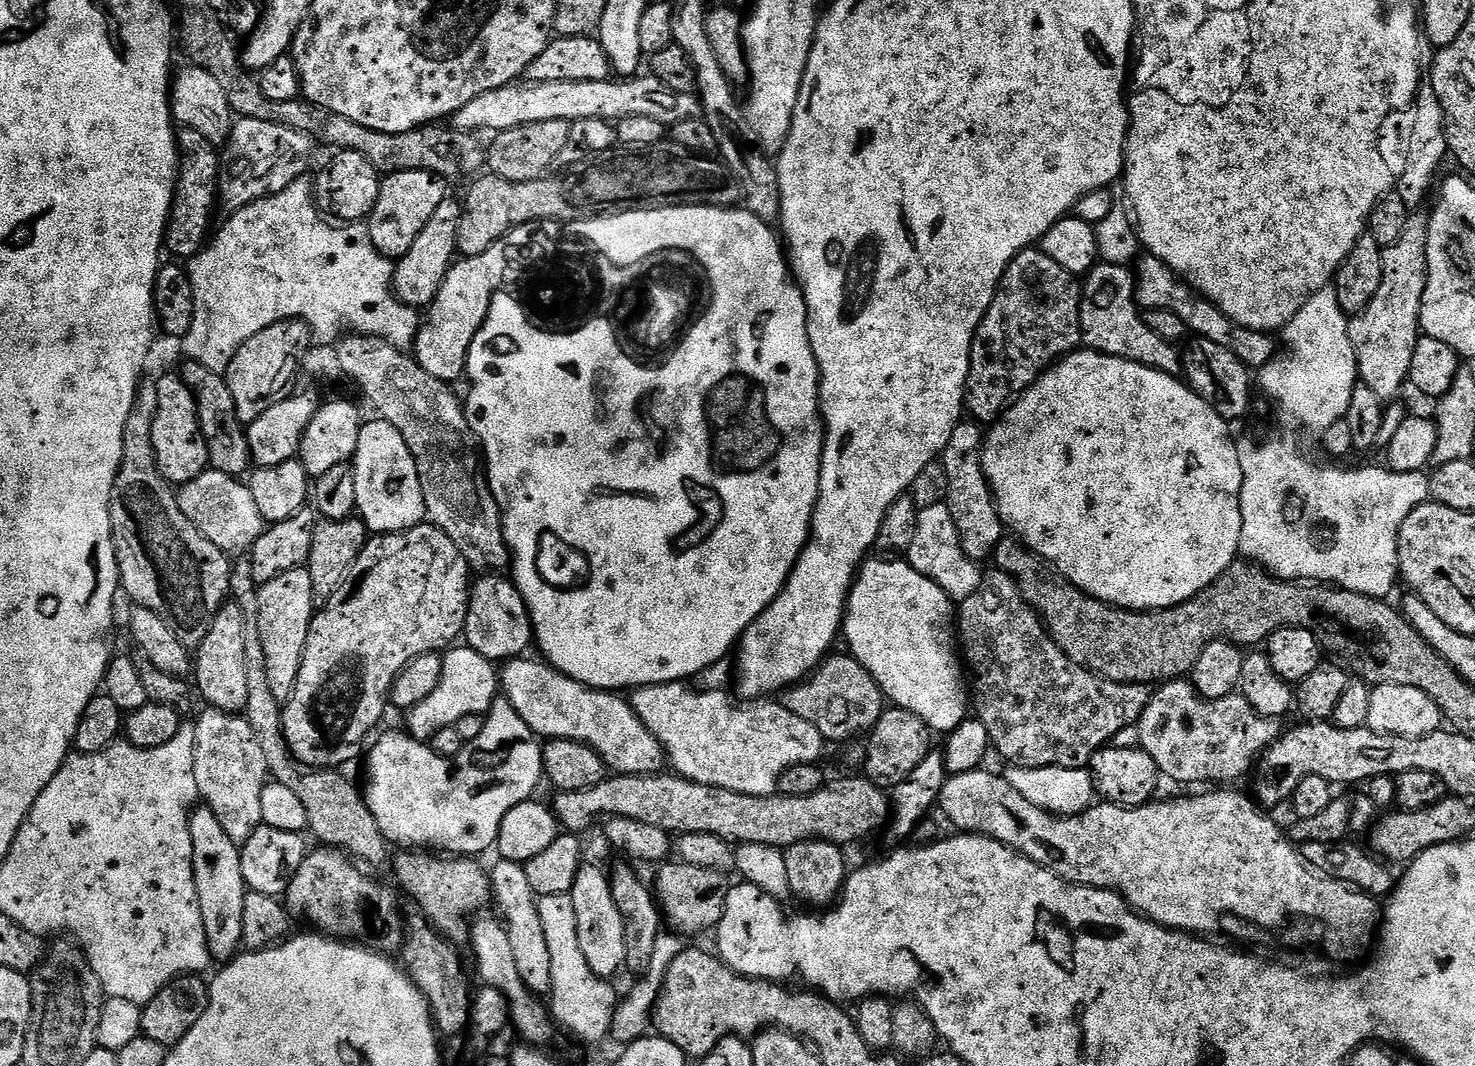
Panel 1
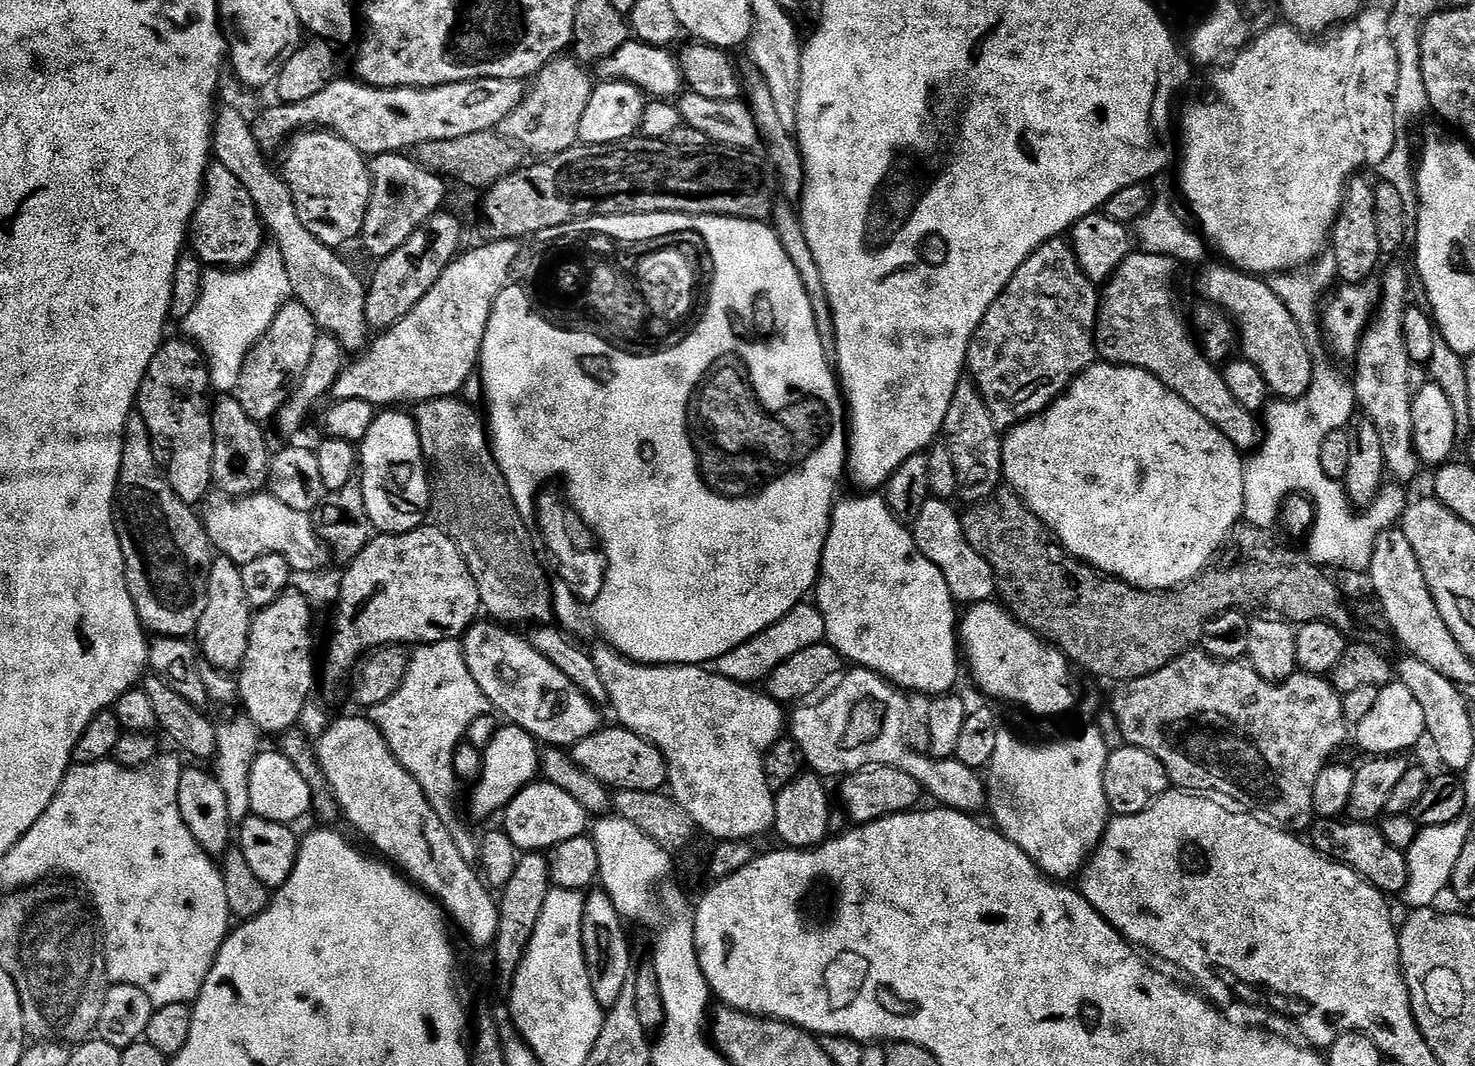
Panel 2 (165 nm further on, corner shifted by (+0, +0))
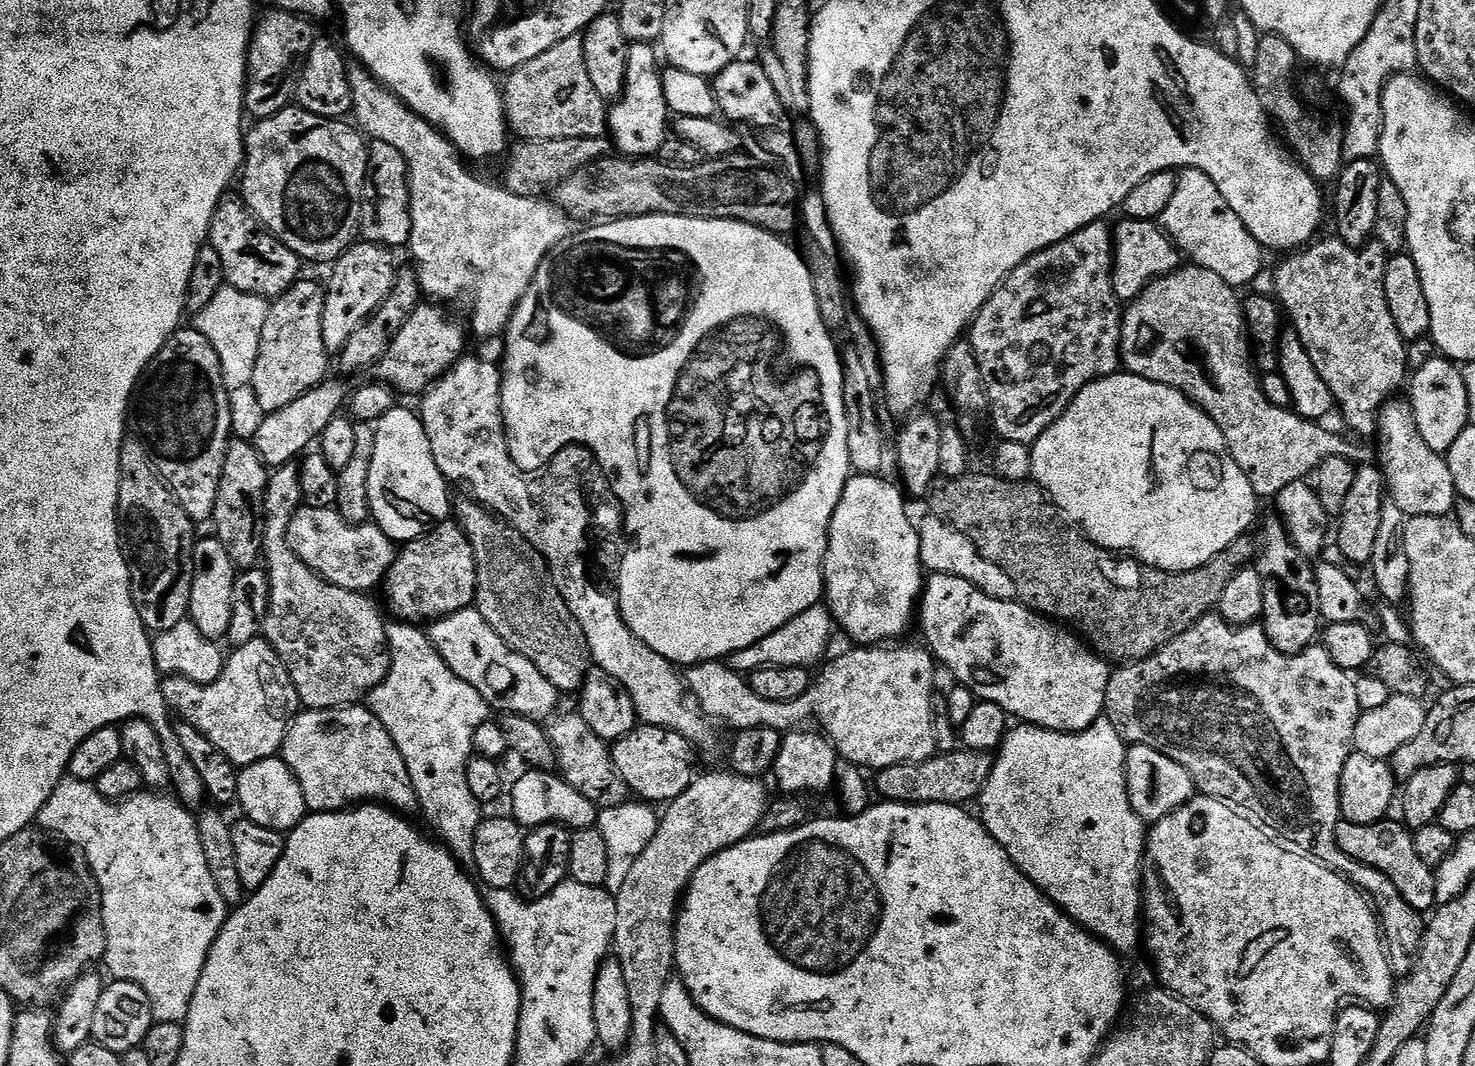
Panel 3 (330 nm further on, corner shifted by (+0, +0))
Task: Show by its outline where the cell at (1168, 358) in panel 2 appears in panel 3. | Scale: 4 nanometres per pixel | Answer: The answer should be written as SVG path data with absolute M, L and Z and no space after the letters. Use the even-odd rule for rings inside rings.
M1188 266L1183 270L1177 270L1170 276L1164 276L1161 280L1155 280L1149 288L1142 290L1142 294L1138 299L1131 301L1127 305L1128 308L1124 312L1124 321L1120 324L1120 356L1124 359L1124 364L1129 373L1133 376L1140 376L1149 385L1160 386L1156 384L1165 384L1168 388L1173 388L1176 392L1181 392L1184 396L1189 396L1193 400L1195 407L1203 412L1207 419L1212 421L1212 427L1216 429L1219 439L1228 447L1228 452L1232 455L1234 463L1240 467L1239 475L1246 481L1247 487L1256 493L1257 497L1274 498L1278 492L1284 490L1291 483L1307 481L1311 472L1316 467L1327 465L1328 461L1337 458L1348 458L1353 454L1352 448L1339 436L1336 432L1331 432L1328 428L1323 428L1323 423L1315 420L1303 420L1301 416L1293 414L1289 409L1276 408L1264 396L1264 388L1261 381L1256 380L1256 376L1252 373L1252 364L1248 361L1248 348L1244 345L1244 336L1246 337L1245 318L1242 315L1241 301L1236 298L1238 296L1237 289L1230 287L1226 282L1222 282L1222 278L1218 278L1218 274L1210 274L1202 268Z

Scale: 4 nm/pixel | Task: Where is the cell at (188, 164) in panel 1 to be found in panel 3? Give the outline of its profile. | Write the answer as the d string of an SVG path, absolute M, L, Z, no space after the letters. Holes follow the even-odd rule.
M225 198L214 210L208 227L207 243L212 244L215 263L219 264L227 287L249 296L262 296L271 302L277 300L290 286L301 279L302 261L290 249L278 246L277 240L263 231L243 200Z

